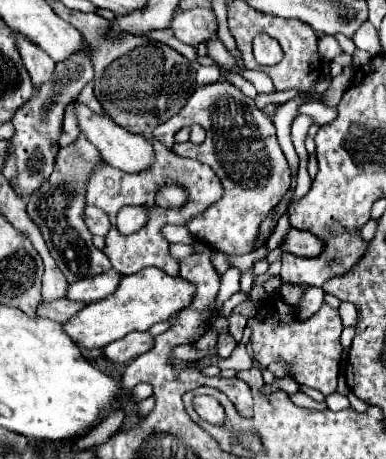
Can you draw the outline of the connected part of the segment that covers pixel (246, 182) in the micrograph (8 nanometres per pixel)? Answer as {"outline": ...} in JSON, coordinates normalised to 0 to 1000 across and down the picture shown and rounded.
{"outline":[[[552,179],[516,187],[505,205],[484,218],[484,231],[422,270],[495,275],[516,270],[531,279],[536,301],[526,314],[505,318],[495,309],[453,314],[448,327],[464,340],[505,344],[557,370],[583,418],[567,440],[557,440],[521,475],[484,488],[490,505],[588,553],[640,553],[655,545],[655,523],[671,510],[671,492],[692,462],[718,449],[718,440],[749,414],[749,362],[733,327],[712,296],[707,266],[676,248],[655,214],[635,209],[619,192],[593,179]]]}

